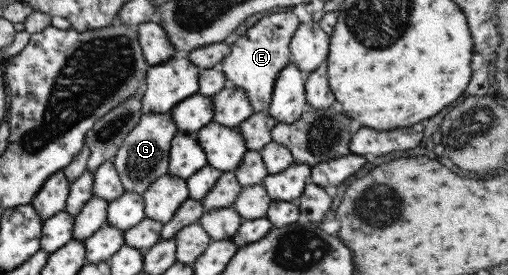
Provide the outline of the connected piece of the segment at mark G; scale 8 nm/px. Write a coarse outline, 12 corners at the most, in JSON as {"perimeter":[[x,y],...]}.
{"perimeter":[[170,112],[142,114],[111,160],[142,196],[167,173]]}

